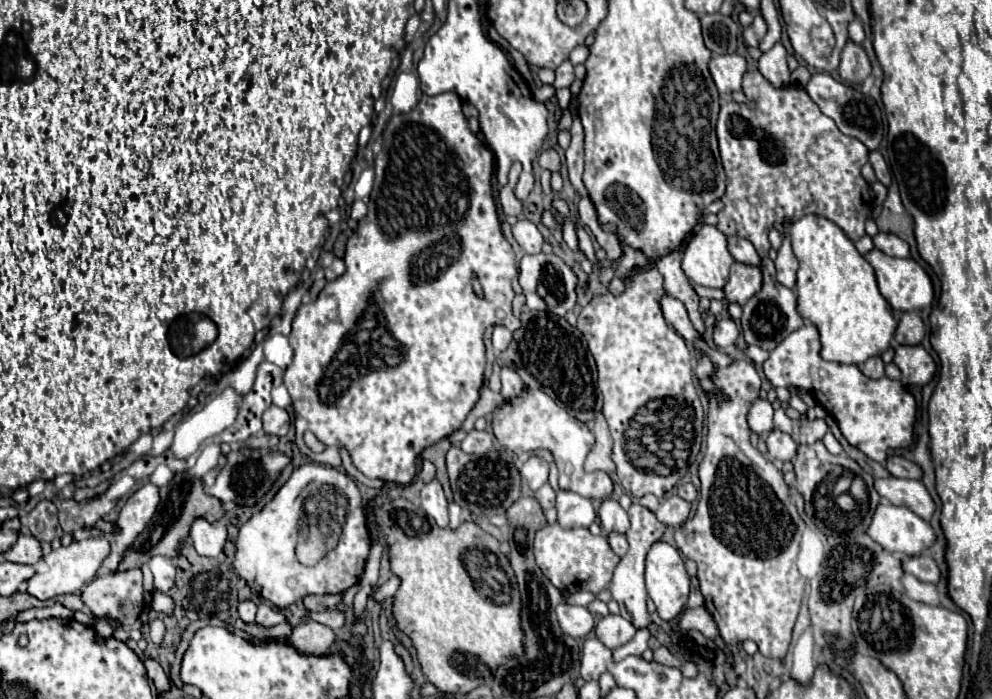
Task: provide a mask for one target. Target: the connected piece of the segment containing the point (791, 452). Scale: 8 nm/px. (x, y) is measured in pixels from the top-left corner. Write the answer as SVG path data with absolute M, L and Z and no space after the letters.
M772 431L768 435L768 453L778 461L792 461L796 457L796 443L790 439L790 435L782 431Z

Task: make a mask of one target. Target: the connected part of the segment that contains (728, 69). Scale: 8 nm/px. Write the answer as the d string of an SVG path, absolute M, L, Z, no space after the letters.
M738 53L718 55L710 59L712 79L720 93L734 93L742 89L742 77L746 73L746 59Z

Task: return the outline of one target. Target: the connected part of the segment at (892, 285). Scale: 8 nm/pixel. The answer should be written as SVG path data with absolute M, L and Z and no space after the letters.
M872 249L864 255L864 259L874 267L876 281L880 287L882 297L888 301L888 305L896 311L918 311L922 307L928 307L934 299L934 289L928 273L914 261L914 259L898 259L880 253L878 249Z

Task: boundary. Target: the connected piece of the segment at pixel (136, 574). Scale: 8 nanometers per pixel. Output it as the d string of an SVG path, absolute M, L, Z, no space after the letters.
M130 569L98 575L80 591L80 599L94 615L108 615L122 625L132 625L144 605L142 571Z

